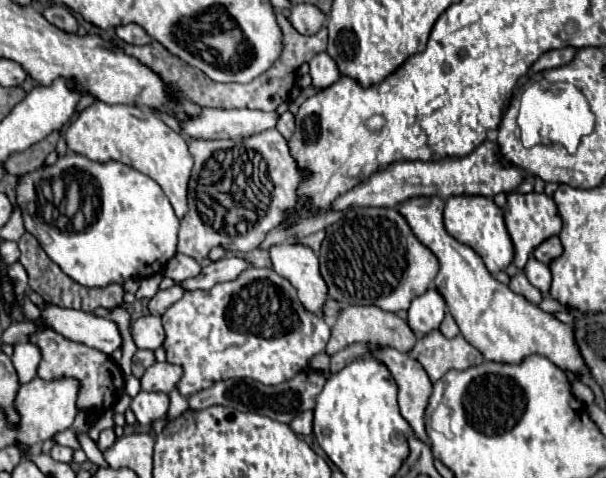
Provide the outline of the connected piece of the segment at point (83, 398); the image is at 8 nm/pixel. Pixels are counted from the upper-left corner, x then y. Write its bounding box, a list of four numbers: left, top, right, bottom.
[30,329,124,415]

